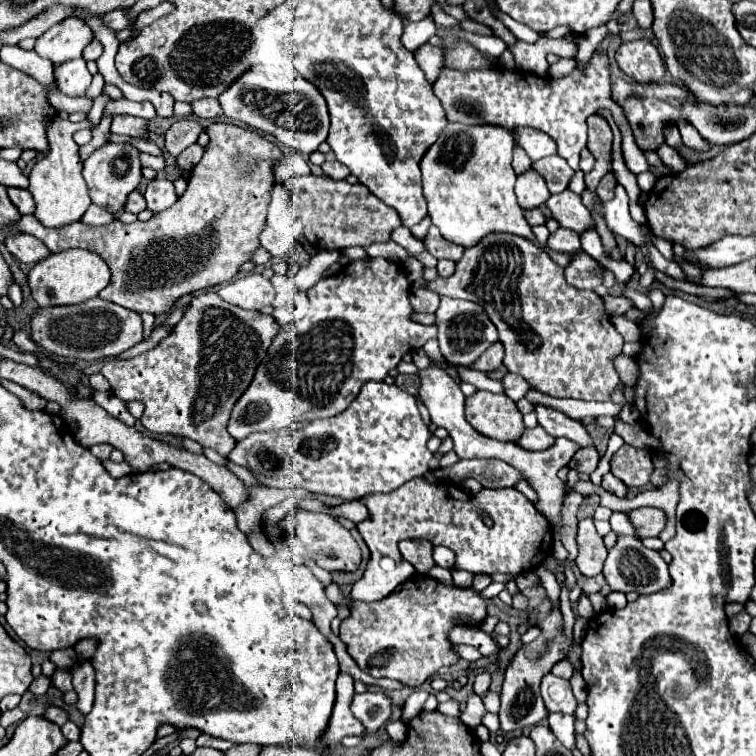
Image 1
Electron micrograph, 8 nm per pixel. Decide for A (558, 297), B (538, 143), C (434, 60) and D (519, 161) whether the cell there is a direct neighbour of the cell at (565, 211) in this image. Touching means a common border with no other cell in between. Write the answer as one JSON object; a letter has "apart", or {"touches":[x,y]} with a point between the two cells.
{"A":"apart","B":"apart","C":"apart","D":"apart"}

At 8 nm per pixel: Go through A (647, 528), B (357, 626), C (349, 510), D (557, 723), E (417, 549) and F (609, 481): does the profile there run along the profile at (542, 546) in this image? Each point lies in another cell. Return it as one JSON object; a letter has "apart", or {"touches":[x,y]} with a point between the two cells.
{"A":"apart","B":{"touches":[387,595]},"C":{"touches":[366,509]},"D":"apart","E":{"touches":[407,559]},"F":"apart"}

